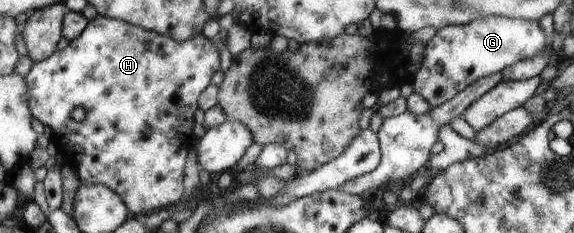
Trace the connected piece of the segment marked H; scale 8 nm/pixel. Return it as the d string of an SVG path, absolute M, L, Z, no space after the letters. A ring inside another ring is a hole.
M97 16L93 21L89 21L88 26L77 36L66 49L57 50L53 55L40 62L34 62L32 69L24 80L28 89L28 102L31 115L38 119L44 126L52 129L52 138L60 151L59 157L64 158L64 163L72 163L77 169L80 182L87 185L104 185L113 190L124 201L128 209L129 217L138 215L148 215L148 213L161 208L176 206L186 189L184 189L184 168L188 152L195 145L195 137L199 134L199 129L195 123L194 116L198 107L200 94L209 86L213 75L220 70L222 55L214 43L207 39L202 33L195 34L192 38L184 42L178 42L170 36L156 34L151 30L138 28L130 23ZM82 107L86 112L86 117L82 121L72 119L74 109Z

